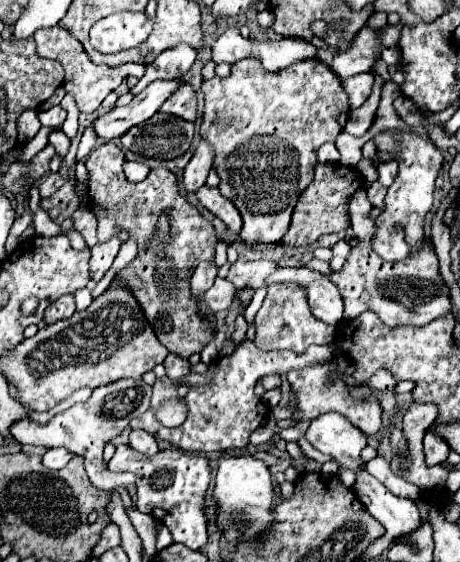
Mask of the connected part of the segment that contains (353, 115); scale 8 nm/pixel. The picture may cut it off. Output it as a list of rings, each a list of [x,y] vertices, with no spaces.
[[[371,69],[371,73],[375,75],[375,85],[373,85],[373,93],[371,97],[355,111],[349,111],[349,120],[347,121],[344,130],[349,134],[361,137],[372,125],[375,117],[375,109],[379,105],[379,95],[381,95],[381,83],[383,79]]]

